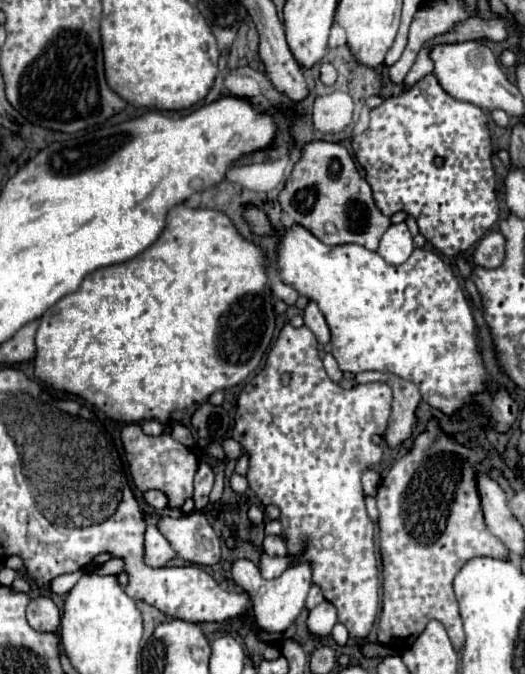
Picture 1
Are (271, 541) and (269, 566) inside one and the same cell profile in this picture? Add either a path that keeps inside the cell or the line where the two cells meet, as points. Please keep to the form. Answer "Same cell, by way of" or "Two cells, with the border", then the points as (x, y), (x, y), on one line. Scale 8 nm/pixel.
Two cells, with the border (262, 552), (267, 553), (267, 555), (270, 555), (271, 557), (284, 557), (288, 554)

